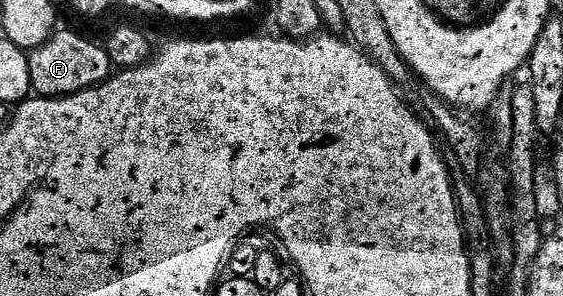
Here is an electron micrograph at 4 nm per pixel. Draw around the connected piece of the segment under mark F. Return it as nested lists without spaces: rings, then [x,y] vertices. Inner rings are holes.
[[[56,31],[51,39],[28,55],[31,87],[40,97],[72,96],[110,80],[113,65],[102,43],[94,44],[75,32]]]

